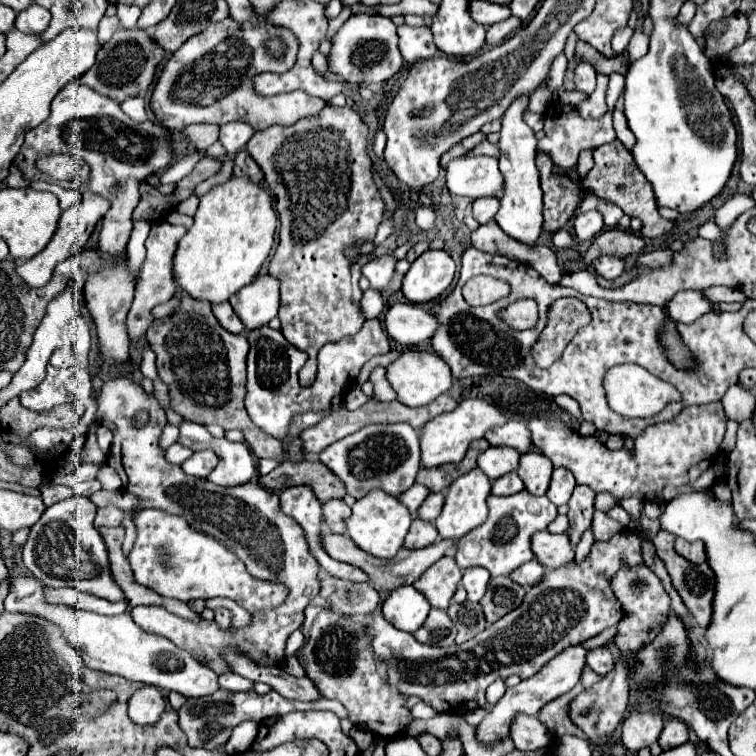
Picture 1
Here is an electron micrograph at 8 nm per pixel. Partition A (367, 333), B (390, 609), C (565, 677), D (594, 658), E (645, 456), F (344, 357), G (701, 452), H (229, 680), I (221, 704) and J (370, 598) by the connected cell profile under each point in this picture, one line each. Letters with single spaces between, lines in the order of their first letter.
A F
B
C
D
E G
H
I
J

